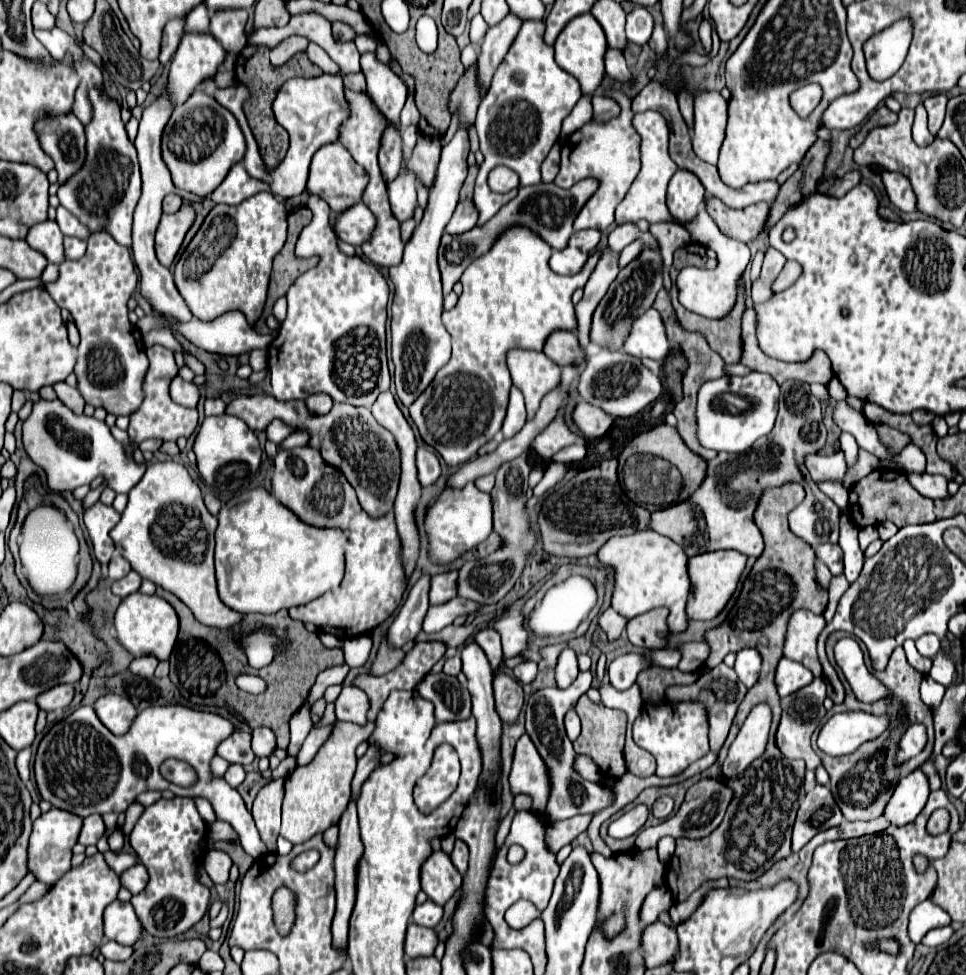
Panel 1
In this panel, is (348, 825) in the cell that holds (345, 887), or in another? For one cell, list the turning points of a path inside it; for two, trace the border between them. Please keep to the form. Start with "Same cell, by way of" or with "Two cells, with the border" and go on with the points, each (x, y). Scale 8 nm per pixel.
Same cell, by way of (348, 856)

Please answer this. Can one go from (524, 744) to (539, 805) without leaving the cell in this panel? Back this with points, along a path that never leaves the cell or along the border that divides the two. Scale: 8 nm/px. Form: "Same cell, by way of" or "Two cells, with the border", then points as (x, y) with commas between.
Same cell, by way of (540, 775)

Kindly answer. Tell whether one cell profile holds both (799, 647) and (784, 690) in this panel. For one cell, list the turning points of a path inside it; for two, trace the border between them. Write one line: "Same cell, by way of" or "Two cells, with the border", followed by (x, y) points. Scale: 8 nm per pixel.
Two cells, with the border (784, 657), (804, 664), (804, 667), (811, 670), (814, 677)

